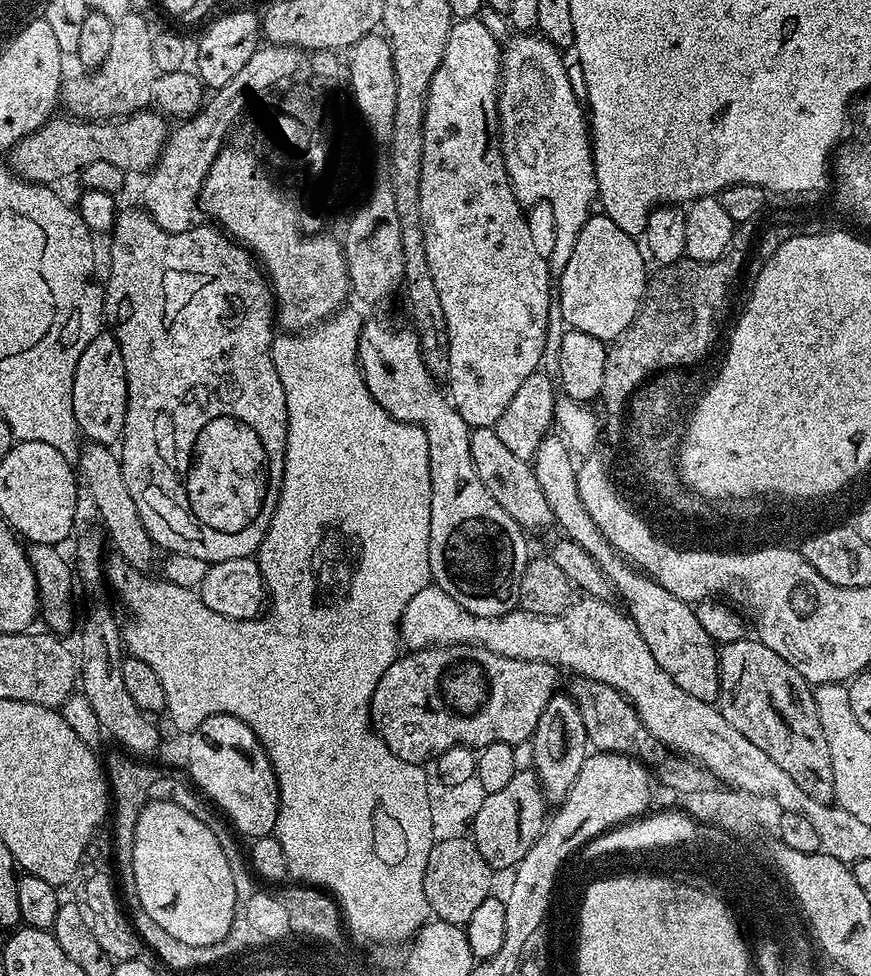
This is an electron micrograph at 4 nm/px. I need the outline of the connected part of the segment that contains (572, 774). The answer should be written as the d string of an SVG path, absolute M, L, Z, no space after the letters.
M557 694L546 702L542 710L542 718L538 718L538 726L530 741L532 746L532 768L536 773L536 781L544 794L545 801L559 802L574 786L574 778L578 778L578 770L582 770L582 762L590 755L590 745L586 726L582 722L582 714L576 701L568 694Z

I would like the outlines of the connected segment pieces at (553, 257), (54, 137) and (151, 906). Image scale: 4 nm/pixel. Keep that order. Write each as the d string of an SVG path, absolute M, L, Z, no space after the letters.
M512 34L503 41L500 54L500 87L496 109L500 115L500 149L514 194L521 206L540 204L545 200L552 207L552 220L560 236L552 240L552 253L547 253L549 269L558 274L574 254L574 242L588 217L593 215L597 199L596 167L592 161L590 120L583 103L576 101L572 80L564 69L561 49L539 34Z
M156 110L133 112L131 116L110 120L67 119L53 118L47 120L41 128L34 130L29 136L16 143L15 148L10 153L10 167L17 176L30 181L31 184L52 186L57 183L55 180L64 180L67 176L74 175L75 172L76 175L83 173L84 168L90 166L90 162L110 162L113 166L121 168L126 174L147 172L155 167L170 133L170 125L167 124L169 121Z
M152 800L145 803L134 826L132 869L139 911L150 914L150 918L158 922L158 926L162 926L166 934L189 946L202 947L220 943L230 936L235 920L236 896L228 849L222 846L214 830L200 821L199 816L182 810L182 806L172 800Z

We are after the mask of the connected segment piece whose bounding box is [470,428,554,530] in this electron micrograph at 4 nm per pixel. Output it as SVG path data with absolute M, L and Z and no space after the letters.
M474 428L470 432L470 458L474 458L474 466L478 470L478 478L486 485L486 490L494 494L494 502L519 522L521 528L553 527L554 521L550 502L546 502L546 494L542 494L542 486L538 486L538 478L534 474L529 461L518 458L498 438L495 428Z

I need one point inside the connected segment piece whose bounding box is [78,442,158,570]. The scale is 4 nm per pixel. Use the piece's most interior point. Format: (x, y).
(100, 470)

